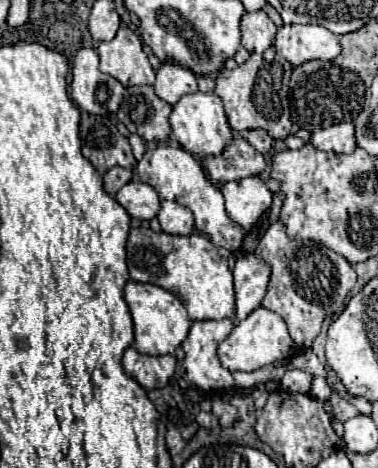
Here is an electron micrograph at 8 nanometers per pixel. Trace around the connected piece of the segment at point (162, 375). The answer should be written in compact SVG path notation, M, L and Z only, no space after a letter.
M129 347L123 355L123 369L129 377L133 377L141 387L157 389L165 387L175 373L175 357L173 355L143 355Z

